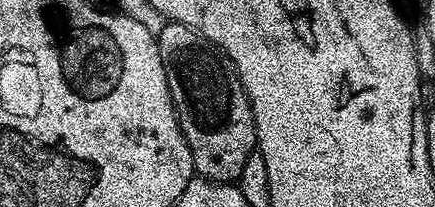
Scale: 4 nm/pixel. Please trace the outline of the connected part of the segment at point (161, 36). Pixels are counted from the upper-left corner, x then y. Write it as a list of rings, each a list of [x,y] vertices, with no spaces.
[[[166,21],[156,35],[167,72],[167,88],[171,88],[181,131],[191,148],[194,171],[210,182],[236,183],[247,156],[256,151],[257,129],[249,97],[229,57],[202,34],[187,28],[187,24]]]

